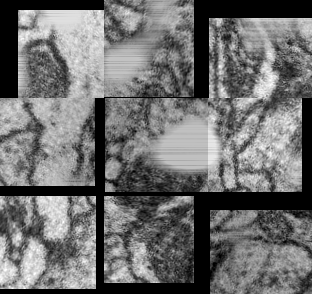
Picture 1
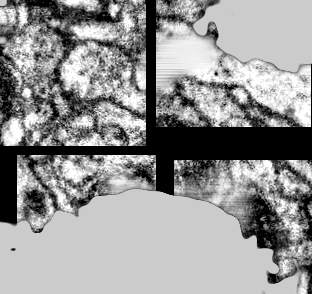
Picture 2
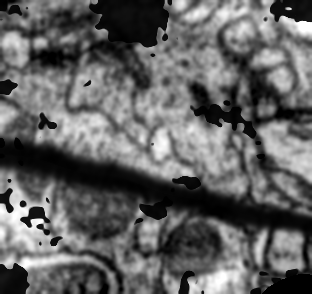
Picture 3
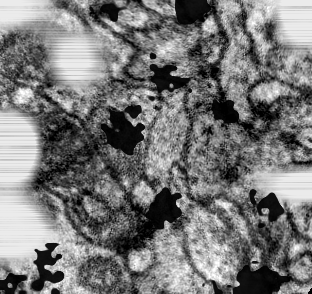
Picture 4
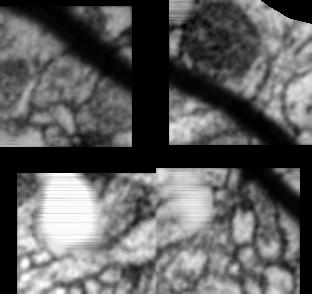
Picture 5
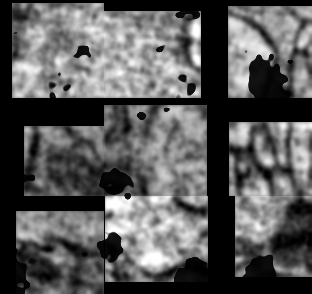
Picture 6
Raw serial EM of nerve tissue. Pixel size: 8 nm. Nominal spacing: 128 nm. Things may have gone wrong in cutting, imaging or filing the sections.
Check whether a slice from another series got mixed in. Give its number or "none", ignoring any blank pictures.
6

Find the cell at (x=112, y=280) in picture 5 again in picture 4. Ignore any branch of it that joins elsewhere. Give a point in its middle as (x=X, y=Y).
(x=254, y=253)

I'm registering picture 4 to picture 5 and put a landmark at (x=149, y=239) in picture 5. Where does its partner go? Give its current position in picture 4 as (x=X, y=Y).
(x=232, y=200)

